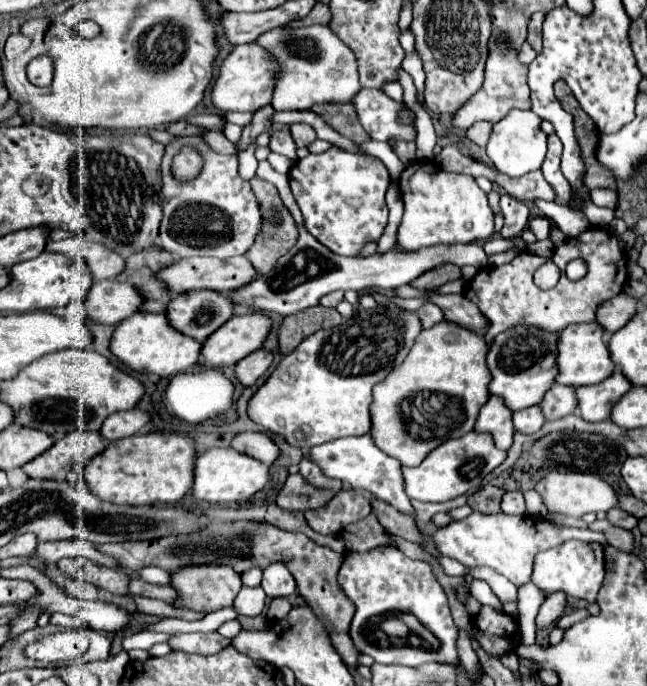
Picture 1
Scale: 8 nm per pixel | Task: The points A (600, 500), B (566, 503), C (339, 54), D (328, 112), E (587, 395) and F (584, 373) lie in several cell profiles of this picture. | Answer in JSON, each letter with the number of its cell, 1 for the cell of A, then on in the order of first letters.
{"A":1,"B":1,"C":2,"D":3,"E":4,"F":5}

